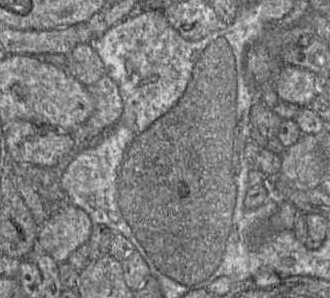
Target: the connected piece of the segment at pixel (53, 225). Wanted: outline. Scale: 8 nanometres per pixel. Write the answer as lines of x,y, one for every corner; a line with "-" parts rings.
72,204
50,216
37,235
37,247
57,263
67,263
69,256
88,243
93,223
82,208

